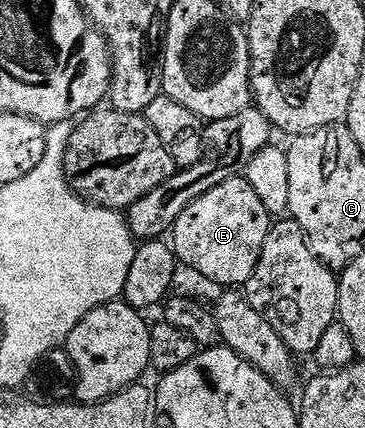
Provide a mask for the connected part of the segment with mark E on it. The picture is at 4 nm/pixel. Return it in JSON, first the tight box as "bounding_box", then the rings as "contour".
{"bounding_box":[172,177,272,289],"contour":[[[227,177],[180,213],[172,228],[174,258],[181,266],[183,263],[196,274],[219,283],[219,288],[238,289],[252,277],[271,226],[272,216],[264,209],[260,197],[252,193],[246,178]]]}

